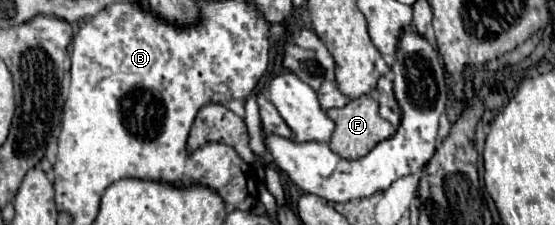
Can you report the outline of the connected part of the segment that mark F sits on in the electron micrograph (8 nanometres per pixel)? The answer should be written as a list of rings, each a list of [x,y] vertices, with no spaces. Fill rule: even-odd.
[[[370,95],[354,99],[346,107],[342,107],[342,109],[328,109],[326,113],[336,123],[330,147],[332,147],[332,151],[336,155],[340,155],[344,159],[364,157],[366,153],[370,153],[370,149],[374,149],[374,145],[378,145],[378,141],[390,139],[394,135],[394,129],[396,129],[394,125],[390,125],[386,119],[380,117],[380,113],[378,113],[378,101],[372,99]]]

